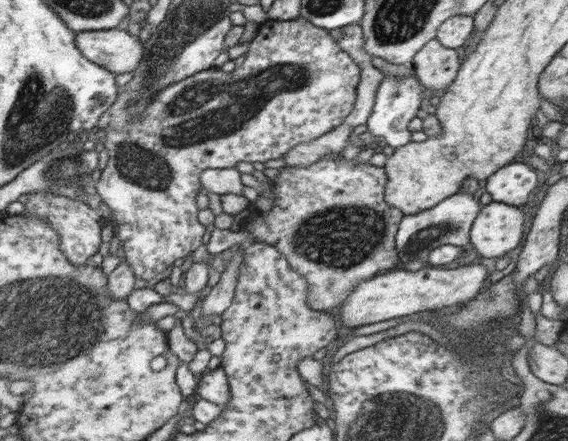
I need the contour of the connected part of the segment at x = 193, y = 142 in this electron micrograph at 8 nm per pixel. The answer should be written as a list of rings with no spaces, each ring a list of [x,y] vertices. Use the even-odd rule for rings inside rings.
[[[297,16],[291,20],[267,21],[258,28],[255,38],[245,53],[243,64],[235,67],[232,72],[227,73],[219,68],[211,68],[185,78],[181,82],[175,82],[175,84],[167,86],[165,90],[157,92],[155,97],[149,98],[148,108],[141,115],[141,120],[133,122],[128,132],[101,131],[99,148],[104,156],[104,162],[101,179],[95,184],[95,188],[102,198],[102,202],[105,202],[111,209],[113,220],[119,225],[117,235],[121,241],[120,256],[131,266],[136,278],[143,278],[147,281],[155,278],[157,274],[167,270],[171,266],[171,262],[175,262],[179,258],[183,260],[183,256],[190,255],[191,252],[197,250],[199,244],[203,242],[203,236],[208,236],[205,230],[206,226],[197,220],[199,208],[197,208],[197,200],[193,198],[193,192],[199,192],[199,184],[195,184],[195,176],[199,176],[201,170],[235,167],[239,162],[266,163],[268,160],[280,159],[295,146],[315,141],[317,138],[337,129],[337,126],[340,126],[353,111],[357,100],[356,88],[360,81],[360,72],[360,66],[353,61],[347,52],[341,50],[327,29],[313,26],[303,16]],[[185,168],[191,168],[193,182],[187,182],[189,178],[185,178]]]

